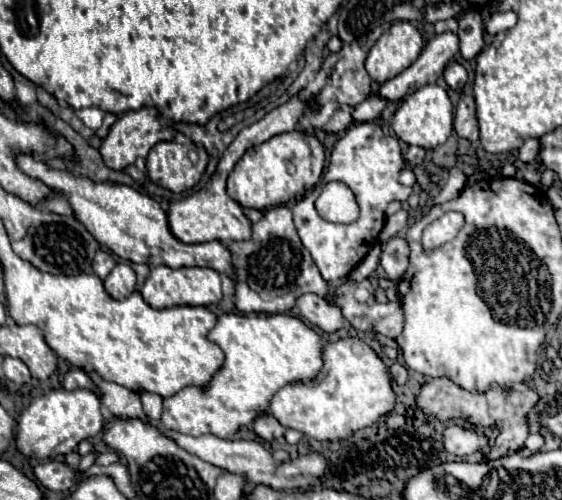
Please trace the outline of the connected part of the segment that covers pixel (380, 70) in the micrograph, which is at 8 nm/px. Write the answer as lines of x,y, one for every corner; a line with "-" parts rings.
397,21
371,47
365,69
373,81
385,83
405,71
419,57
421,49
423,39
417,27
407,21

